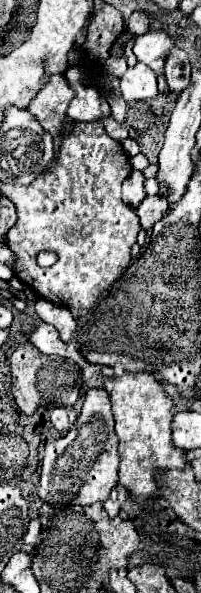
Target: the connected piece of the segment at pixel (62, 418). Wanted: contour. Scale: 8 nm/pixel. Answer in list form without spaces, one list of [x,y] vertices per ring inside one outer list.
[[[56,407],[56,409],[50,409],[50,419],[52,419],[52,425],[56,431],[60,431],[62,435],[68,433],[70,429],[70,419],[68,419],[68,411],[62,409],[62,407]]]

